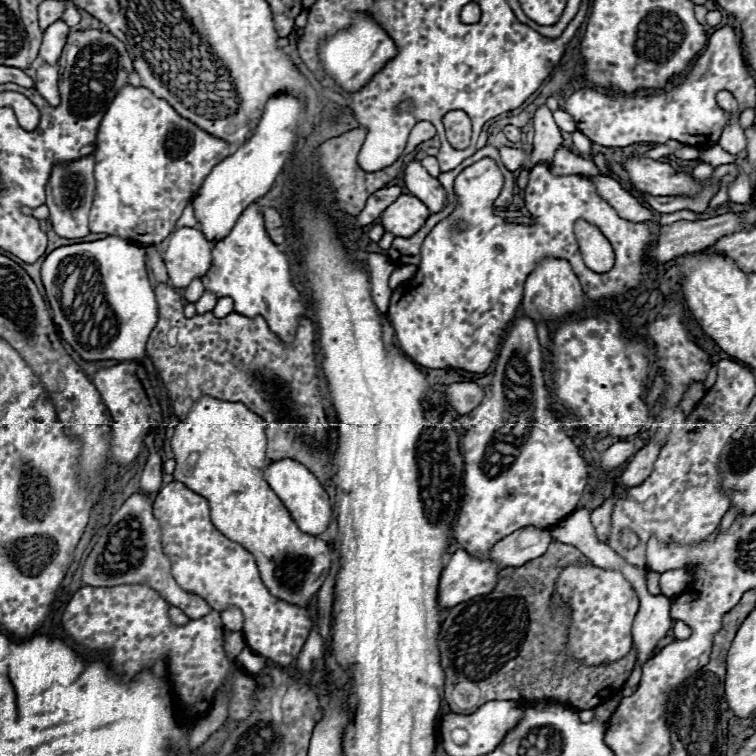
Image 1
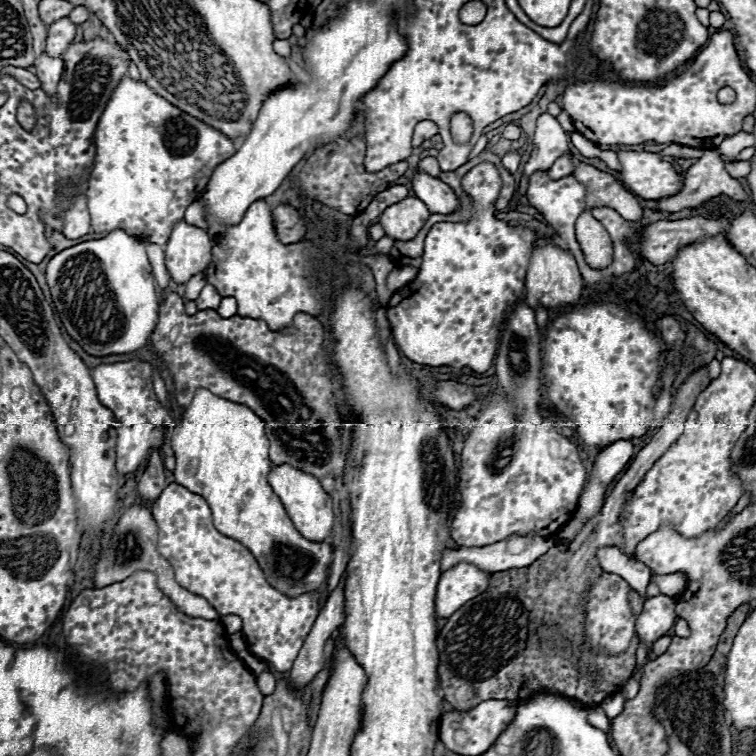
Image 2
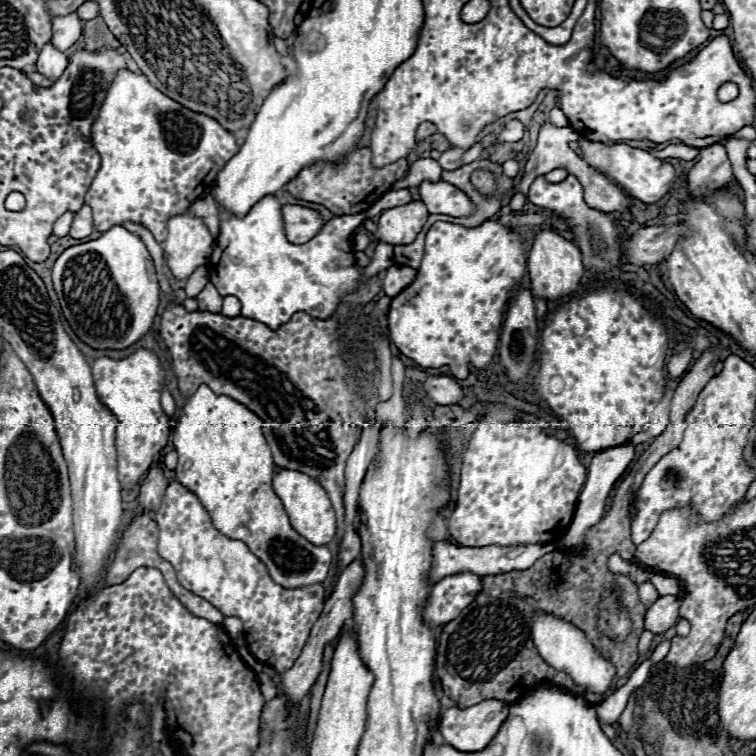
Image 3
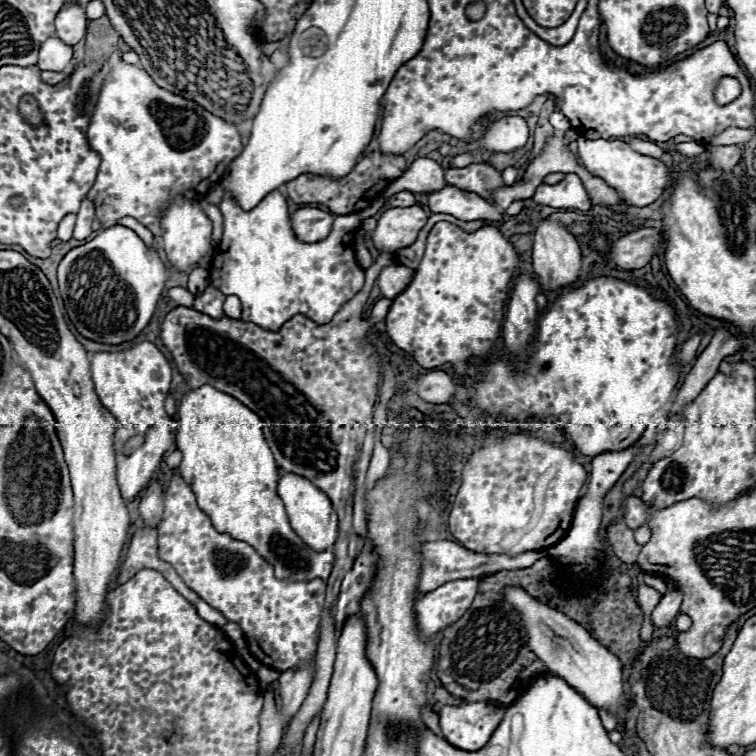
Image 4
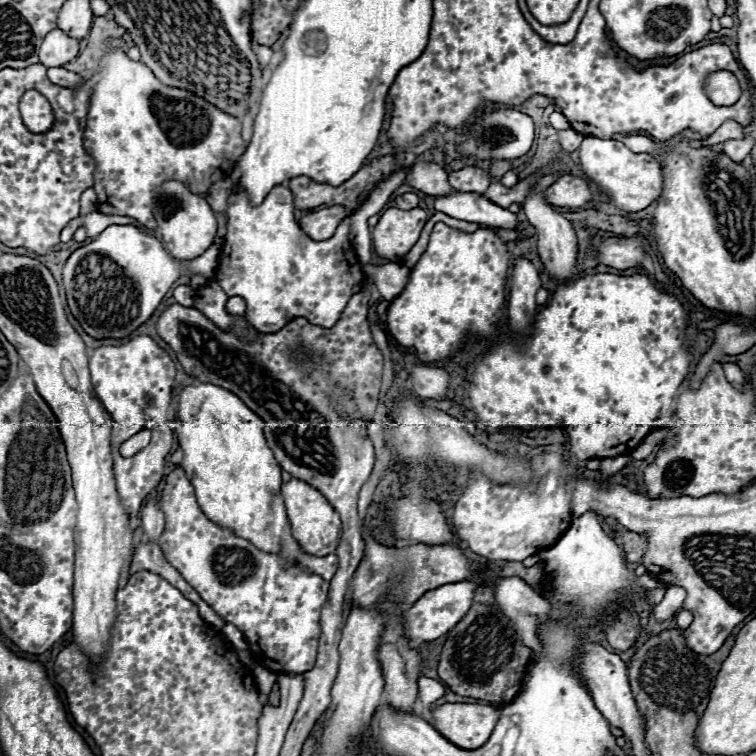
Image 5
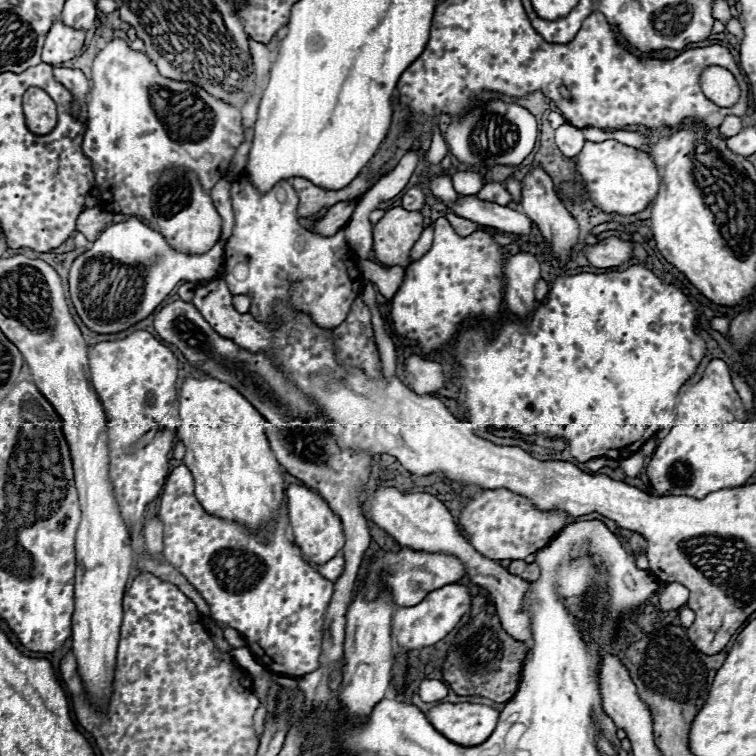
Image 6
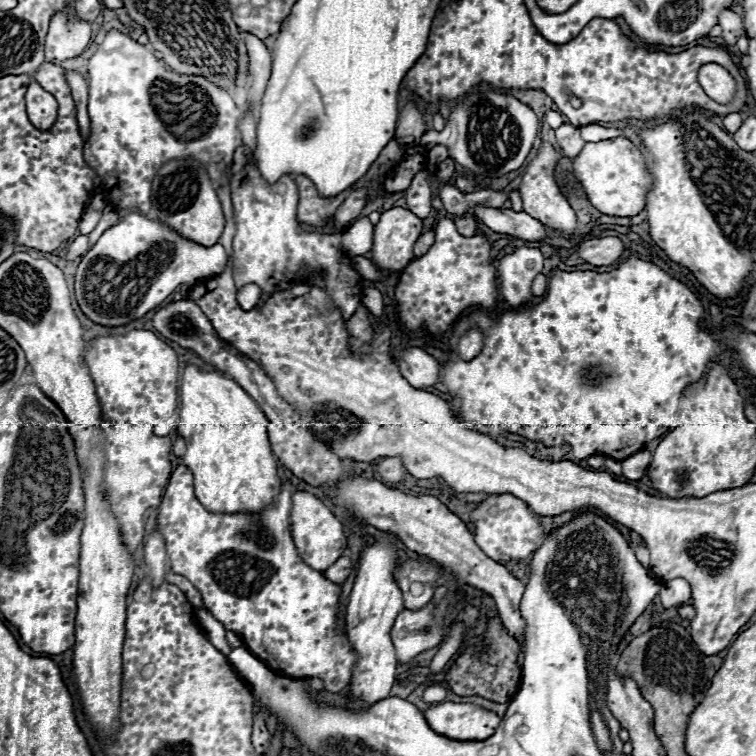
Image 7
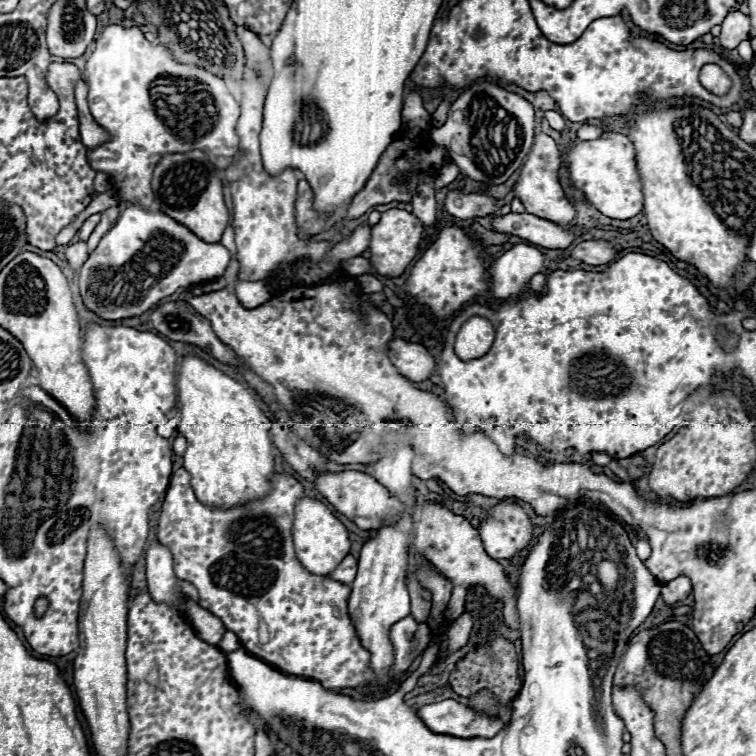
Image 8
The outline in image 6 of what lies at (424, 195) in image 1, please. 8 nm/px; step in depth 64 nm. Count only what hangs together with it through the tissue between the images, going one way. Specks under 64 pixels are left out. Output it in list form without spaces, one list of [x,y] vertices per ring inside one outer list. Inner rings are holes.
[[[460,196],[456,202],[452,202],[446,208],[460,218],[472,220],[472,222],[488,226],[488,228],[496,228],[500,232],[530,234],[530,230],[534,226],[524,214],[520,214],[508,206],[478,200],[476,196]]]

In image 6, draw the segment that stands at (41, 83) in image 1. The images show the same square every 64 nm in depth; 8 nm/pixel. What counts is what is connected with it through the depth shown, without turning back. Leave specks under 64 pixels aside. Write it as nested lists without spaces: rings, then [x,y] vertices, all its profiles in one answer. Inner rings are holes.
[[[60,20],[54,22],[50,28],[44,48],[42,48],[42,62],[46,64],[62,64],[82,54],[86,34],[74,28],[64,26]]]

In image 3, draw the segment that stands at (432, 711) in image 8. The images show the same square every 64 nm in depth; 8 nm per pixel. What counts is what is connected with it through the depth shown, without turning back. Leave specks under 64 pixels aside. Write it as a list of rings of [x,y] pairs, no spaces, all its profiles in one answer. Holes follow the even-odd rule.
[[[484,700],[470,708],[448,708],[440,716],[444,742],[460,752],[480,752],[496,736],[510,714],[510,704],[502,700]]]

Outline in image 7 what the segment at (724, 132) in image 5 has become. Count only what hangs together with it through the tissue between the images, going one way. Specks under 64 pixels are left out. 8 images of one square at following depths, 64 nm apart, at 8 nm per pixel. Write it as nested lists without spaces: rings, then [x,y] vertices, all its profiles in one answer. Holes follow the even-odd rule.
[[[728,114],[724,120],[722,120],[722,128],[730,134],[734,134],[738,128],[742,126],[742,116],[740,114]]]

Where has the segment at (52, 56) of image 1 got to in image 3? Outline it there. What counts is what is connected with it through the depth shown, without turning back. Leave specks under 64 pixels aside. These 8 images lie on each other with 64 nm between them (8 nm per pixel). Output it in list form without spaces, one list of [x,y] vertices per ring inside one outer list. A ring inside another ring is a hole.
[[[74,14],[58,16],[52,20],[52,44],[58,50],[68,50],[82,36],[82,20]]]

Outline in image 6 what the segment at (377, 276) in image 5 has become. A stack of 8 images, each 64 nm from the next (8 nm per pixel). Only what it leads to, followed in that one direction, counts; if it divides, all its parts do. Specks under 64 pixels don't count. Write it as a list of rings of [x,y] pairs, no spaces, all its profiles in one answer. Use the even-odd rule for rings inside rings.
[[[360,260],[358,262],[362,274],[366,280],[374,282],[378,286],[378,292],[386,298],[392,300],[394,292],[398,292],[398,288],[402,286],[402,276],[406,274],[406,270],[402,266],[380,266],[374,264],[370,260]]]

